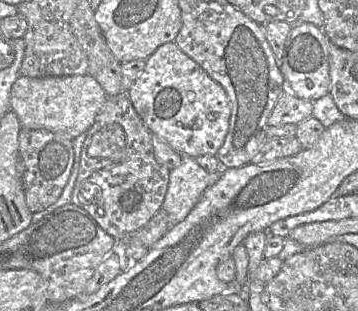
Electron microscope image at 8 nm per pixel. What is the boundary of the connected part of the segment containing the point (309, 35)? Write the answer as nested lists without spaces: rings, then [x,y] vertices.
[[[301,22],[293,25],[286,41],[280,70],[285,78],[287,89],[297,97],[315,101],[330,94],[329,42],[323,29],[312,23]]]

